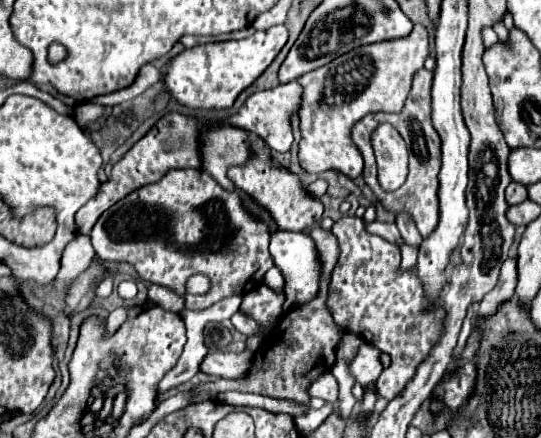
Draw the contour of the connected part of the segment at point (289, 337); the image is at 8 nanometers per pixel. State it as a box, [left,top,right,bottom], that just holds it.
[192,229,341,403]

